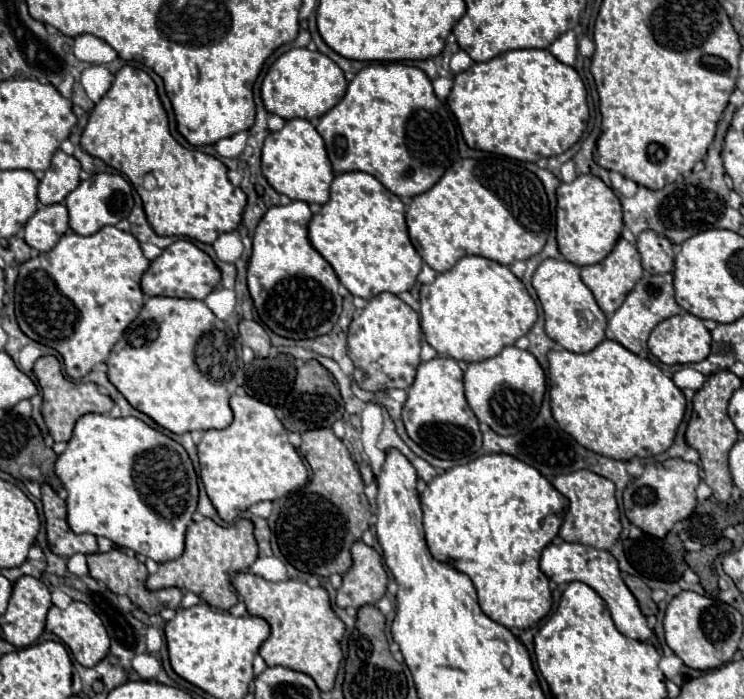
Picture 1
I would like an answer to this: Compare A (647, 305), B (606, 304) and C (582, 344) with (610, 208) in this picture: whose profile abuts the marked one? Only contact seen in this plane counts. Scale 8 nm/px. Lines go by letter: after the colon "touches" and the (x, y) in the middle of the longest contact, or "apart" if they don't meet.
A: apart
B: touches (601, 259)
C: touches (571, 263)

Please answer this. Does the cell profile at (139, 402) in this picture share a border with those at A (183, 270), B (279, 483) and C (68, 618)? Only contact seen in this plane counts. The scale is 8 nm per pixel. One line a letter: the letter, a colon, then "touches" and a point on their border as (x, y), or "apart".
A: touches (178, 297)
B: touches (232, 415)
C: apart

